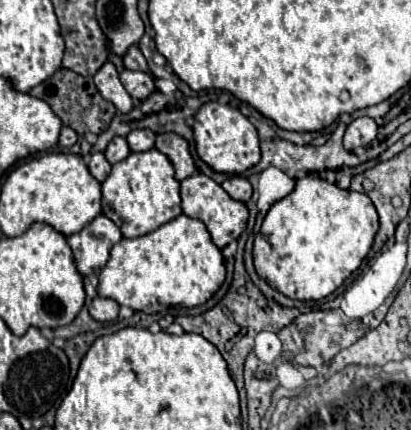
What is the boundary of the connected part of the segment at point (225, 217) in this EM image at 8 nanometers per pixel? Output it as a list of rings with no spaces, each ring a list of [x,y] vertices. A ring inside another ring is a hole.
[[[195,173],[181,181],[181,209],[183,209],[183,215],[205,223],[207,231],[211,233],[213,243],[219,249],[223,249],[225,245],[235,241],[245,231],[247,217],[249,217],[245,203],[231,199],[221,185],[217,185],[213,179],[209,179],[203,173]]]

